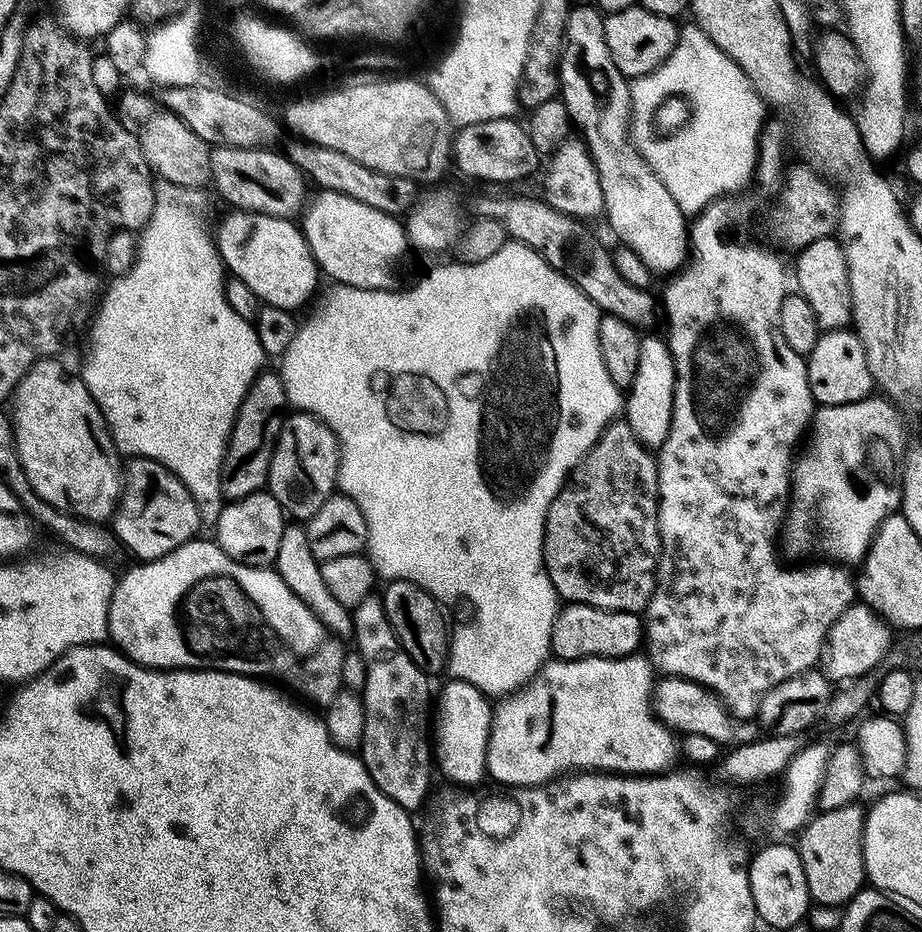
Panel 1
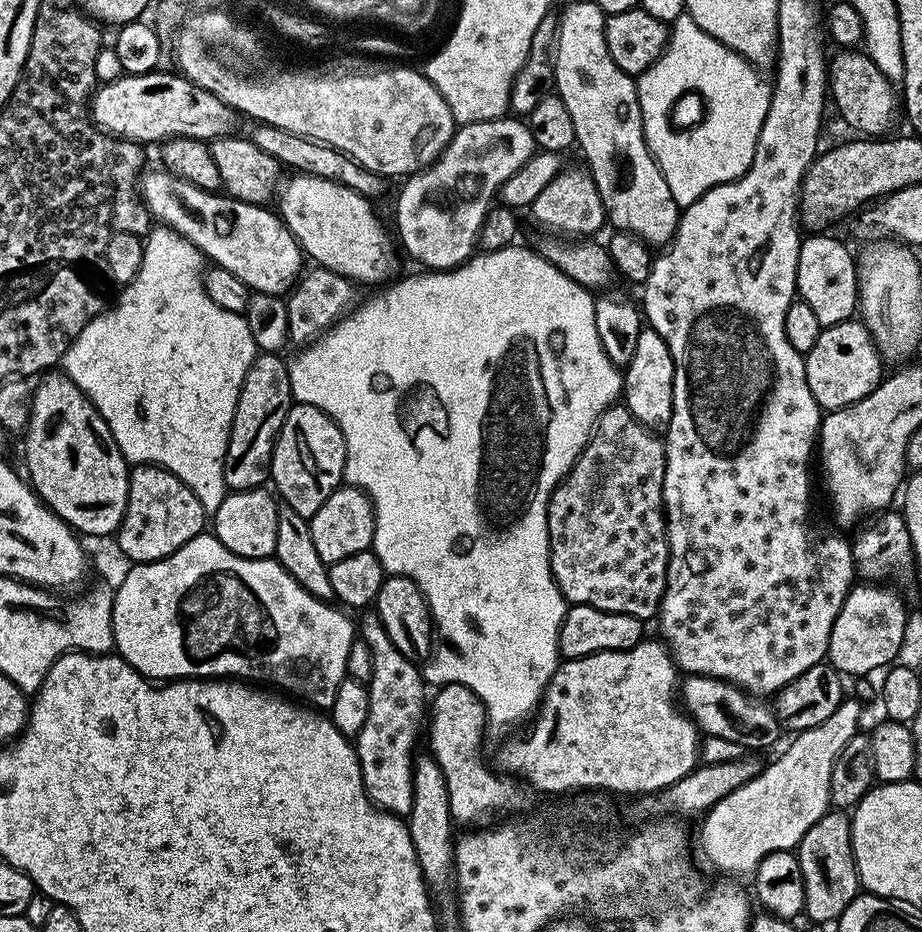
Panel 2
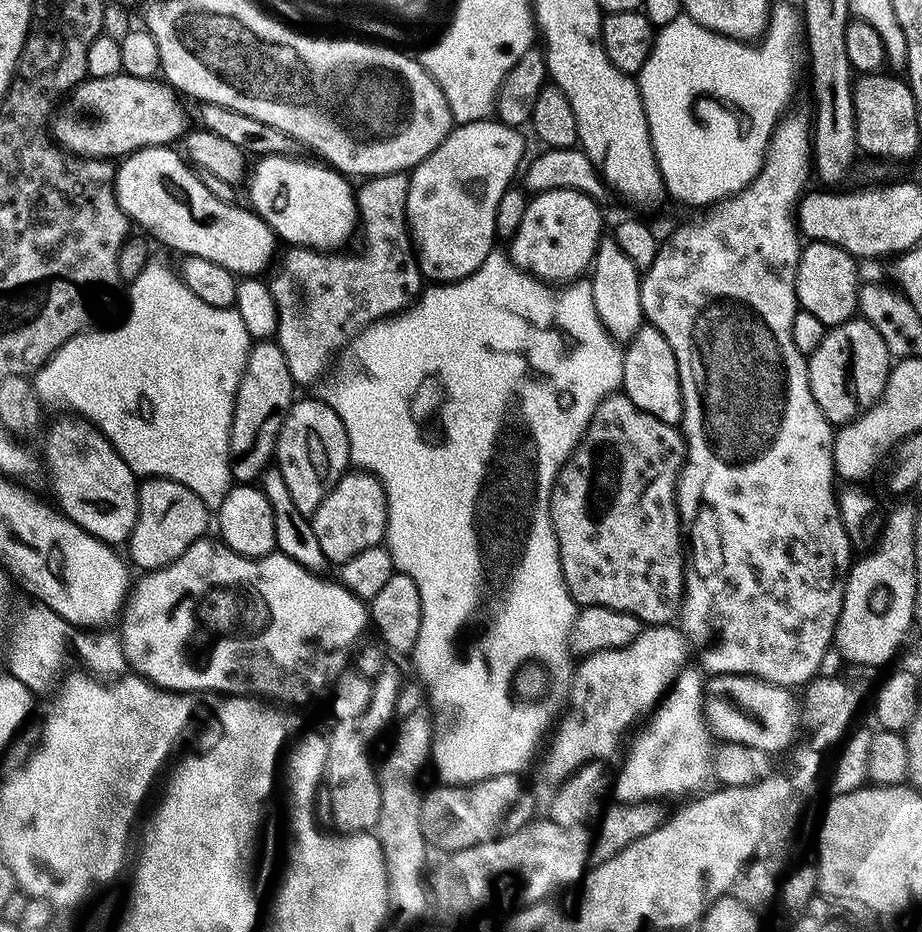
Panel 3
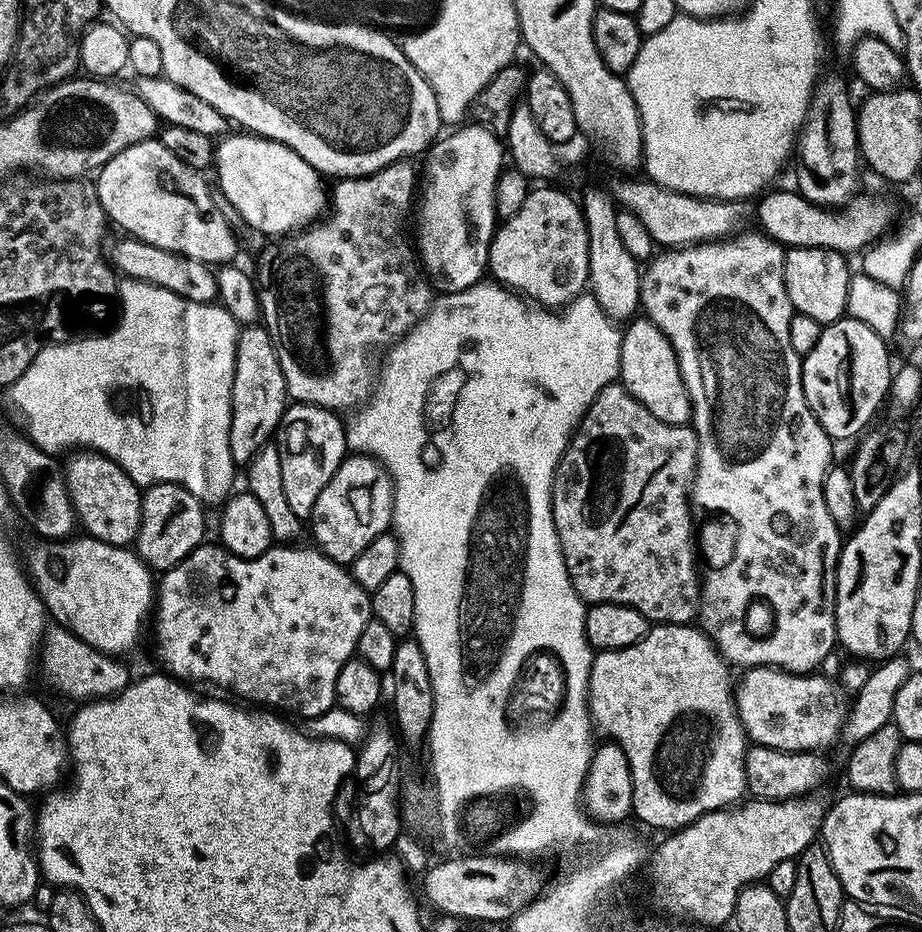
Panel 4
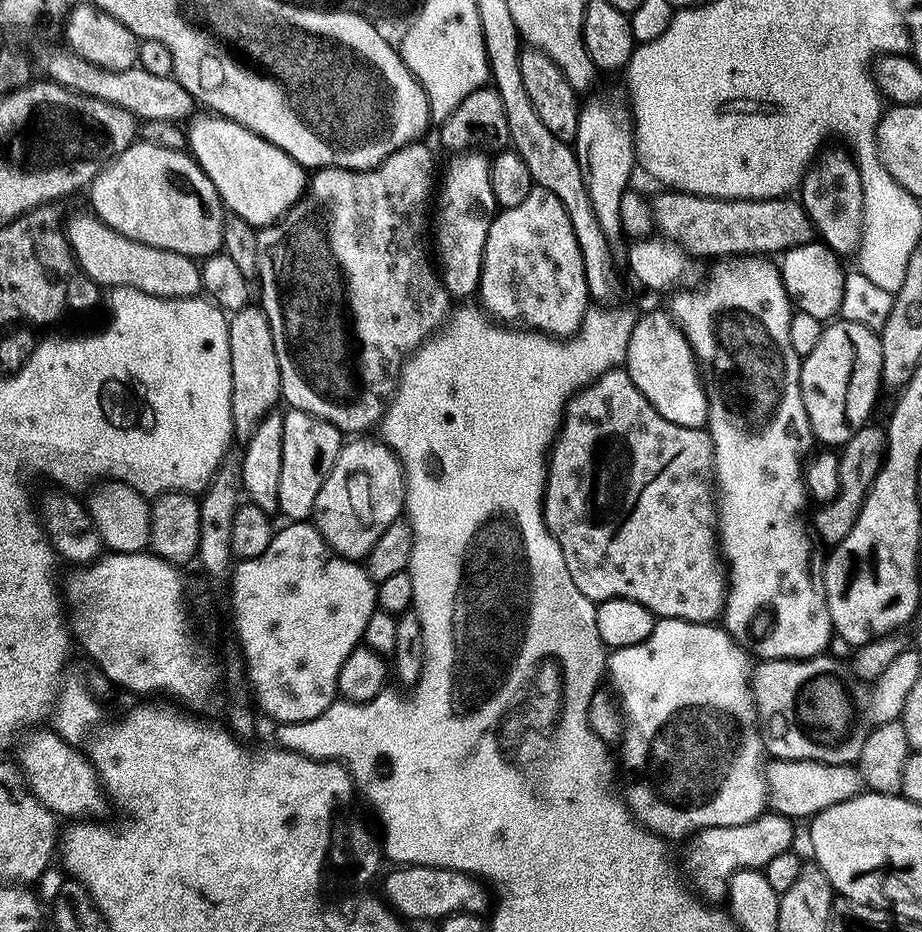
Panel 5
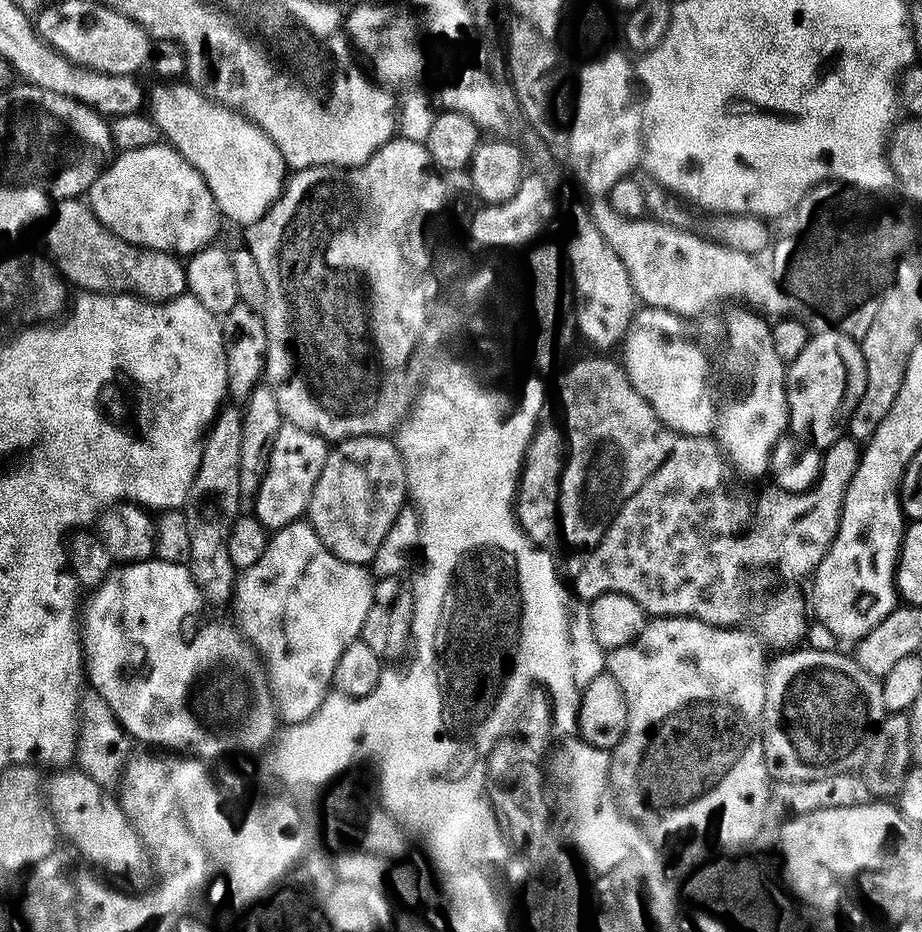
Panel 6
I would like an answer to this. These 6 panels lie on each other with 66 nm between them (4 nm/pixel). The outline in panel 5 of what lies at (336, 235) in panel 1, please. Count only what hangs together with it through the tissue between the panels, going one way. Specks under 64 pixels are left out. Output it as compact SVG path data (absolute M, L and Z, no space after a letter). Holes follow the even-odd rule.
M197 115L187 125L186 148L216 187L220 203L229 213L241 216L253 226L276 223L304 195L305 169L248 128L223 116L204 115L208 116Z

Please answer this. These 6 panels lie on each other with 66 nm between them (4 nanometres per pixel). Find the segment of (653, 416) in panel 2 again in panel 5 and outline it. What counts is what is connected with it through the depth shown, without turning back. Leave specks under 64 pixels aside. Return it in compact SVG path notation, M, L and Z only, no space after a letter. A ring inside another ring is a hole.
M667 311L648 312L639 317L630 334L628 343L628 358L626 361L626 371L638 386L638 390L658 410L662 418L674 422L678 426L687 428L704 428L708 418L708 400L704 397L704 387L702 385L702 376L698 371L698 365L695 357L692 355L692 348L688 345L684 333L677 328L675 321Z

